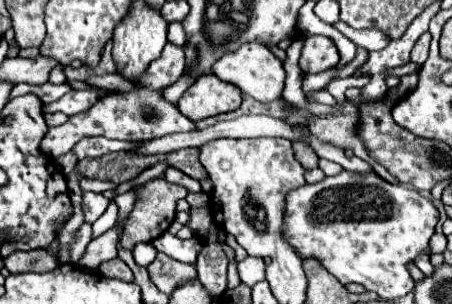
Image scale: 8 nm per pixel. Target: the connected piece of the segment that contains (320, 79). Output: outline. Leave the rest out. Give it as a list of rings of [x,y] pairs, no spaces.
[[[335,68],[329,70],[329,72],[321,72],[321,74],[313,74],[313,76],[311,76],[311,74],[309,74],[309,76],[303,76],[301,88],[303,88],[303,92],[319,90],[319,88],[323,88],[333,76],[335,76]]]

